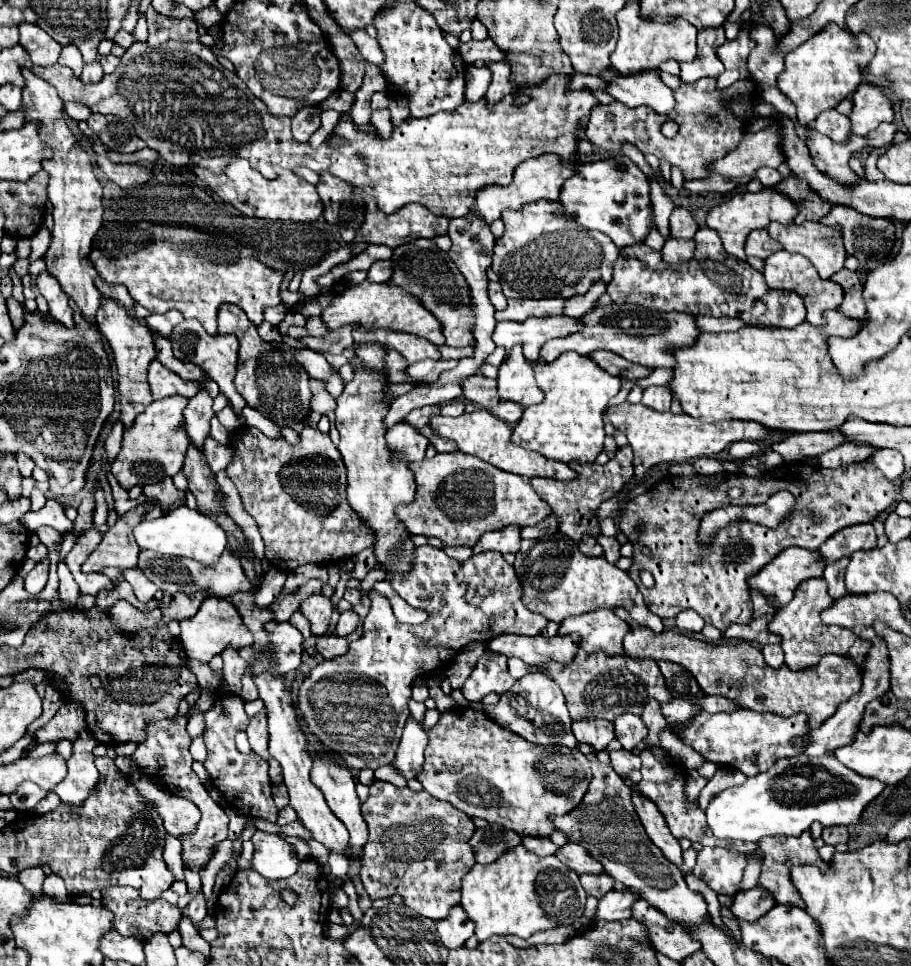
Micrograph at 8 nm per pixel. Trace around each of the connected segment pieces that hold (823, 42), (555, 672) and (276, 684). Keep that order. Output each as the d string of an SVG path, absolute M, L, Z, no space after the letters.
M828 24L828 28L814 34L802 46L786 54L786 68L778 76L778 90L796 106L798 124L808 126L822 110L834 108L842 98L856 92L862 82L860 66L866 66L874 56L874 40L864 32L858 34L860 46L852 42L848 28Z
M578 652L572 658L572 664L558 664L548 662L543 666L529 666L517 658L508 659L508 669L511 676L519 680L527 673L545 672L552 676L554 682L558 682L560 690L564 692L566 706L570 710L570 718L604 718L614 720L620 714L632 712L642 714L644 704L650 698L656 698L658 702L670 702L672 694L668 692L668 686L664 684L664 676L660 676L658 664L654 660L628 660L628 656L604 656L604 652L588 654Z
M262 672L260 676L252 676L254 684L258 686L258 694L264 700L266 714L268 714L268 736L270 736L270 756L278 760L282 766L282 776L284 784L290 792L290 806L296 810L298 818L304 822L304 826L312 832L312 836L322 842L328 850L336 850L346 854L348 846L348 830L346 826L332 814L328 808L324 794L316 784L310 780L310 770L312 770L312 756L308 752L308 736L302 730L302 722L296 714L296 704L292 698L292 690L286 688L286 676L272 676L272 672Z

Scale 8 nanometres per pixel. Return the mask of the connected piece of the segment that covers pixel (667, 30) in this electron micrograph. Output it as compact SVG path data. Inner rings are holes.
M630 2L628 6L624 6L618 12L618 26L620 26L620 40L618 40L616 50L610 56L610 62L612 62L612 68L620 76L658 70L658 66L662 62L668 62L668 60L674 60L678 64L692 62L694 56L696 56L696 34L698 34L698 30L686 20L674 20L670 24L642 20L638 2Z

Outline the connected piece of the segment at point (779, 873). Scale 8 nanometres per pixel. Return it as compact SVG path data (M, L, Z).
M802 832L802 836L798 838L764 838L758 844L760 850L764 850L764 858L762 858L762 872L760 872L760 880L758 886L764 888L766 892L772 894L772 898L776 900L776 904L790 904L790 906L804 906L804 902L800 900L800 894L796 892L796 888L790 882L790 866L794 864L816 864L818 868L826 868L826 862L818 856L818 848L814 846L814 838L808 832Z

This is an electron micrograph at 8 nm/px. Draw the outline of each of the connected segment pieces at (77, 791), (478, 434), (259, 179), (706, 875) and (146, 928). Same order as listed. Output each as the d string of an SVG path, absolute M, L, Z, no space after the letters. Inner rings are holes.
M83 730L76 742L72 758L68 764L68 776L54 788L54 792L60 796L62 802L68 804L82 804L88 798L88 790L98 784L98 768L94 766L94 754L92 748L100 742L88 730Z
M474 410L474 412L462 414L458 418L446 418L446 416L436 414L430 418L430 428L436 436L454 440L458 444L460 452L478 456L480 460L484 460L500 470L512 472L512 474L520 474L526 478L548 476L548 478L556 478L556 480L572 480L576 476L576 472L568 464L558 462L558 460L548 460L546 456L540 456L538 452L528 452L528 450L512 444L510 426L506 426L504 420L496 418L494 414L490 414L486 410Z
M220 154L220 156L204 156L196 160L196 168L192 168L192 176L204 180L224 202L236 206L246 216L268 218L268 220L292 220L292 222L310 222L322 214L322 200L316 192L314 184L300 180L294 172L274 166L276 178L268 180L260 172L251 168L246 158L238 154Z
M702 848L692 874L700 880L706 880L714 892L736 894L746 868L746 860L746 856L740 856L740 852L734 850Z
M116 886L116 888L106 888L102 890L102 904L114 912L114 920L112 926L124 934L124 936L132 936L132 938L140 938L140 940L148 940L154 934L162 932L162 934L170 934L178 922L180 922L180 908L178 906L170 906L166 900L158 898L154 902L146 902L138 896L138 892L134 888L128 886Z

